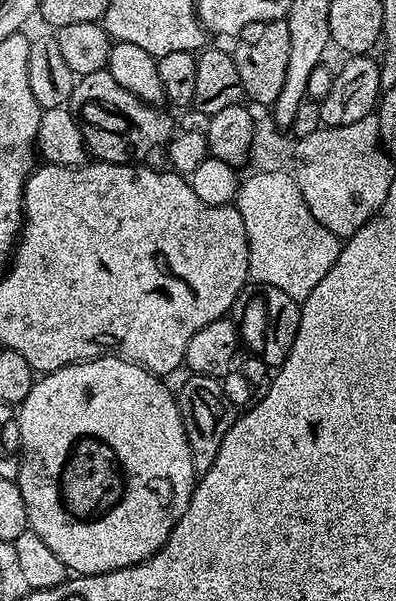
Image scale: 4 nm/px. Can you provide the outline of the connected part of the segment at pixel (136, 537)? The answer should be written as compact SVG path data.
M97 355L87 361L79 361L56 369L53 373L38 376L33 382L27 399L23 399L17 413L17 426L21 436L21 451L19 454L19 468L16 483L23 491L23 503L27 507L29 529L59 559L65 564L66 570L77 575L95 575L96 573L110 573L123 567L138 565L155 555L167 543L171 531L183 519L183 511L187 511L187 503L193 494L195 474L191 463L191 447L187 443L187 435L183 431L183 419L177 406L174 390L164 385L158 374L150 373L142 365L134 361L124 361L116 355Z

